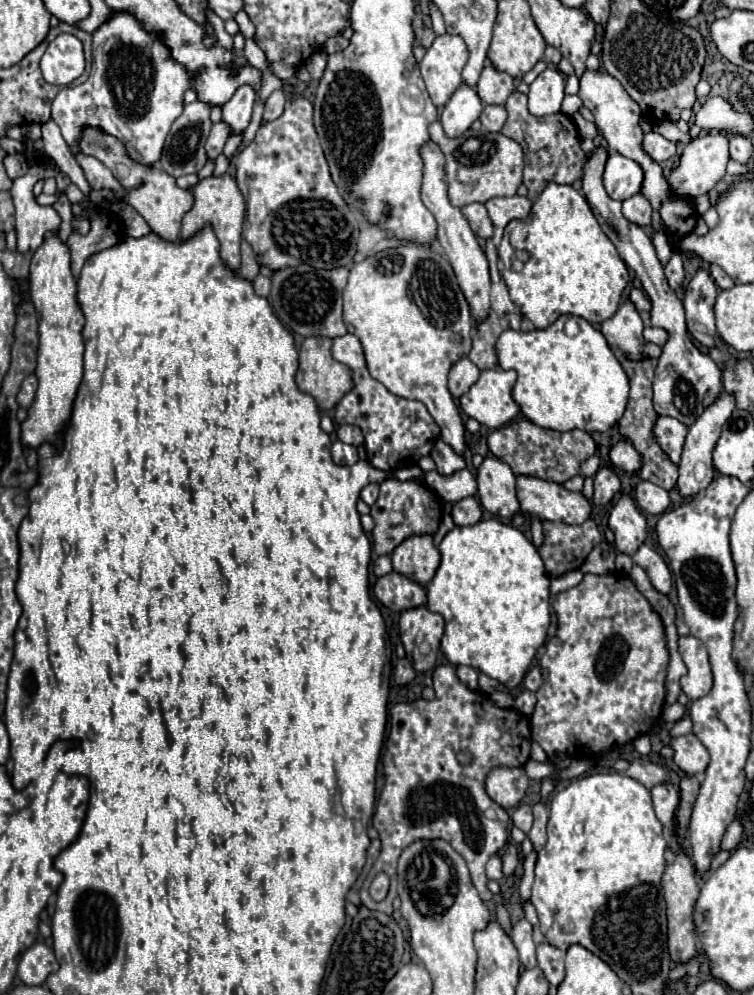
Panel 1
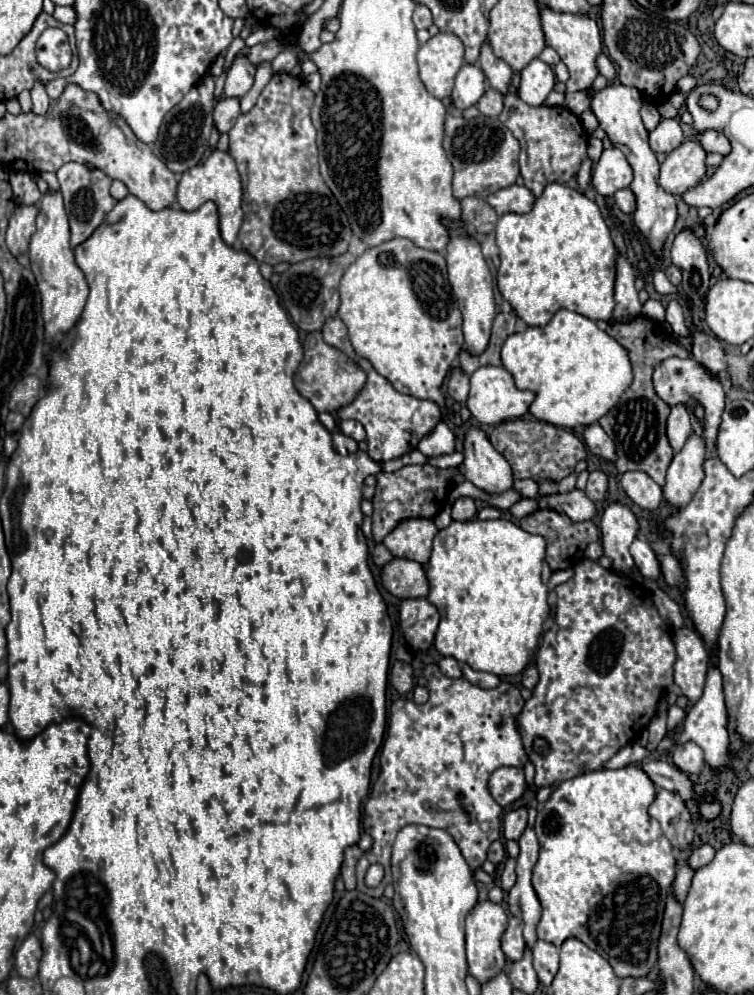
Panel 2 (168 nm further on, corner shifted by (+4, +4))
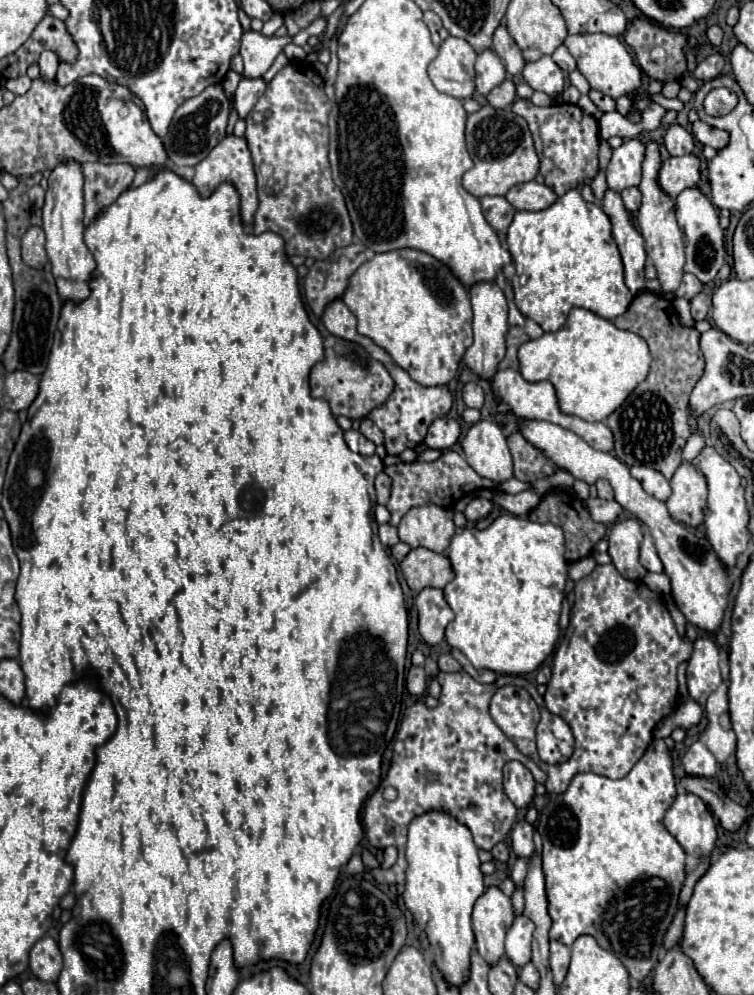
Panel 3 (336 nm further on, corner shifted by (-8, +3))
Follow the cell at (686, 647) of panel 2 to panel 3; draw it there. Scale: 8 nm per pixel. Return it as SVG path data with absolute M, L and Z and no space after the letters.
M702 636L694 642L694 652L690 656L688 664L688 694L692 700L698 704L706 704L706 698L720 686L722 676L720 676L720 656L718 656L718 646L710 636Z

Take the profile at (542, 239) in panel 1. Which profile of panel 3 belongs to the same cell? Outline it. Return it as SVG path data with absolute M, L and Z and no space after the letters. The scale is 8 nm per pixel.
M568 190L550 208L540 212L516 212L508 228L508 250L512 254L516 276L512 280L514 298L518 310L542 326L544 332L556 332L564 326L568 312L574 306L586 308L602 318L614 320L626 312L632 302L632 294L624 284L624 266L620 252L612 238L612 224L604 210L592 202L586 202L578 190Z

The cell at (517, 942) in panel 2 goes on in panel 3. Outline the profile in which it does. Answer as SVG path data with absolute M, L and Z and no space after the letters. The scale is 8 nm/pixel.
M516 916L508 934L506 934L506 958L514 966L524 966L530 962L530 944L532 944L534 924L526 916Z

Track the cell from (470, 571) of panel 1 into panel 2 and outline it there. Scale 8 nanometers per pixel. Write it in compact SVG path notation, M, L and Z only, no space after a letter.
M506 519L498 521L452 521L450 527L434 537L434 551L426 565L430 583L428 601L440 613L436 631L436 651L444 657L454 657L468 663L474 671L494 673L498 677L518 675L532 659L544 621L548 619L548 585L546 585L546 543L540 535L530 535Z

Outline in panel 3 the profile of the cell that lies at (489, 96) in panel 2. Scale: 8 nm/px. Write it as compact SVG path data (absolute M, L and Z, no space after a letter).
M506 78L502 84L498 84L496 88L492 88L492 92L488 92L488 104L494 108L506 108L516 100L516 86L510 78Z

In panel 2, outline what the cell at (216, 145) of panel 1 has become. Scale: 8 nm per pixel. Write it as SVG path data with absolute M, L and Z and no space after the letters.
M222 99L216 107L214 107L214 127L218 129L220 135L228 133L232 129L232 125L236 123L240 115L240 101L238 99Z

